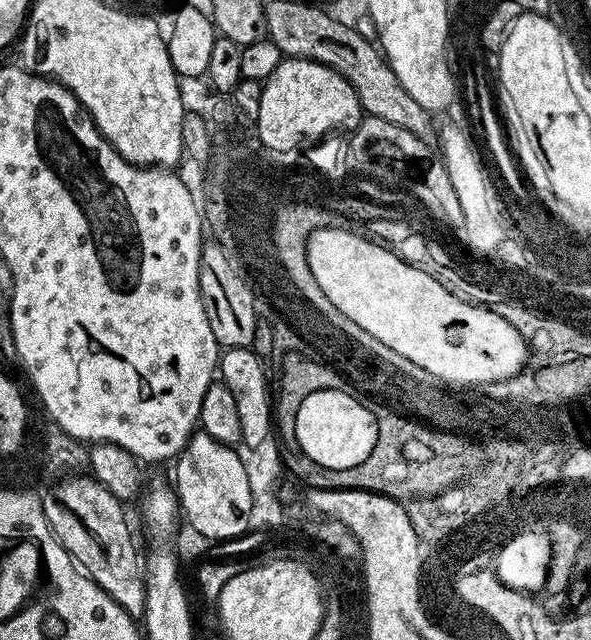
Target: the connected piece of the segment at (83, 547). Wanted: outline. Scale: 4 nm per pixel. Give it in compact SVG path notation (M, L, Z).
M69 473L56 481L58 483L46 495L40 496L41 508L53 530L53 536L63 545L73 562L128 615L134 619L144 616L146 578L122 500L85 473Z

